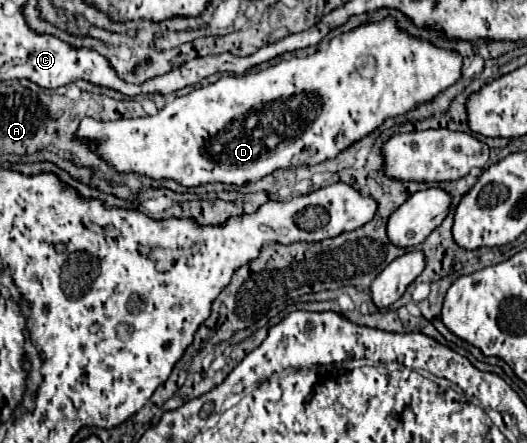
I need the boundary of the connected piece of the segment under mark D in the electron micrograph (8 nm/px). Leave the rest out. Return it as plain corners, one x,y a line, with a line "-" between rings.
385,16
377,22
363,22
341,38
333,38
327,50
317,50
311,56
293,56
265,70
223,76
209,86
195,88
167,102
155,116
115,122
83,118
77,136
95,140
95,152
109,160
119,172
137,172
153,180
173,178
183,186
207,182
239,186
259,180
279,168
309,166
335,158
349,144
373,132
385,118
405,114
413,106
433,100
439,92
455,84
461,76
461,66
463,58
459,52
415,38
399,28
393,16

